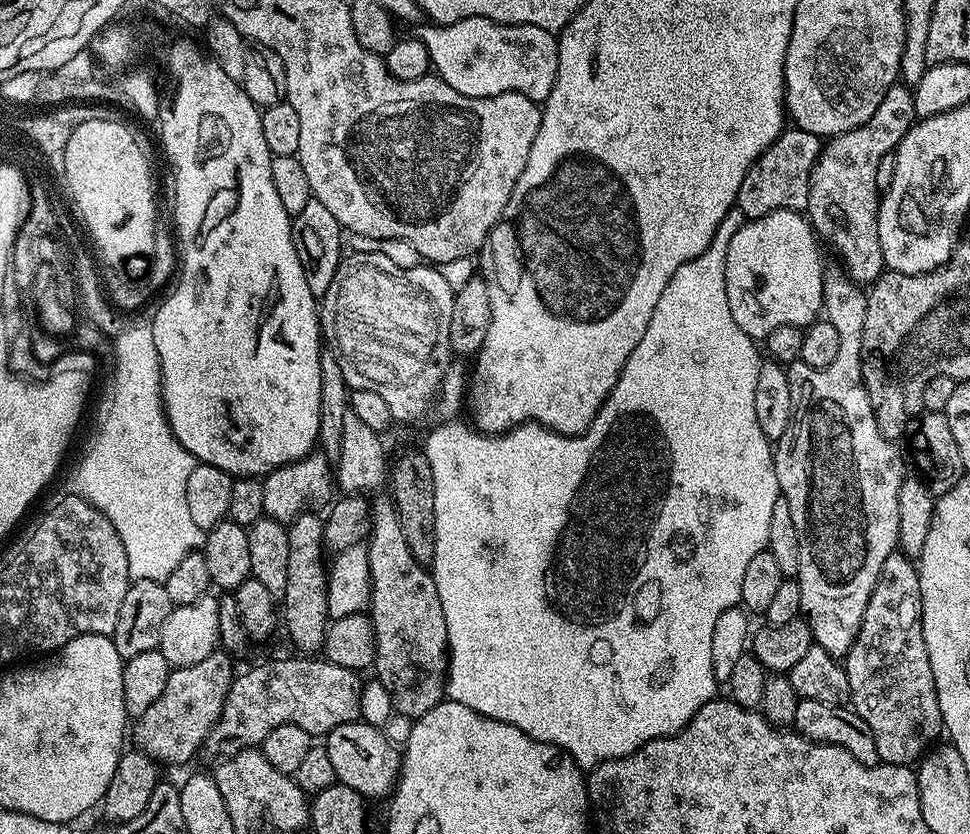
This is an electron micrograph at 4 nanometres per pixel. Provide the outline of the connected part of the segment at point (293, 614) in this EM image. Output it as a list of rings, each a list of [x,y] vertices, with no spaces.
[[[303,512],[287,525],[290,538],[290,566],[286,578],[286,590],[282,597],[282,628],[288,631],[293,649],[304,654],[316,654],[324,647],[324,633],[328,631],[328,607],[326,590],[326,549],[324,547],[325,517],[316,512]]]

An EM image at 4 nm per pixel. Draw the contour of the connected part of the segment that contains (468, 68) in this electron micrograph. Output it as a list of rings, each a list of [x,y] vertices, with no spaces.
[[[475,16],[447,25],[420,24],[415,27],[414,34],[426,46],[433,71],[448,86],[467,97],[521,92],[540,104],[553,89],[559,37],[540,26],[502,24]]]

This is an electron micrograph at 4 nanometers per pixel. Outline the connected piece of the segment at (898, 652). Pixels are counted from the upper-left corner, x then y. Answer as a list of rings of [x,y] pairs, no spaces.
[[[892,552],[886,562],[882,562],[878,582],[870,594],[870,602],[866,602],[866,614],[862,614],[862,626],[854,638],[854,646],[850,646],[842,663],[850,682],[850,707],[870,730],[881,761],[906,765],[919,761],[940,740],[944,719],[938,706],[934,670],[930,670],[930,658],[926,654],[926,638],[922,634],[920,570],[904,552]]]

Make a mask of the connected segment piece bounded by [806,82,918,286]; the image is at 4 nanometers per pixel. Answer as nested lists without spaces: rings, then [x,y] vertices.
[[[903,82],[892,84],[890,90],[886,90],[886,98],[878,102],[878,110],[874,110],[862,126],[831,137],[821,147],[818,162],[810,174],[807,219],[825,245],[836,247],[844,271],[861,286],[875,284],[885,271],[882,238],[878,238],[882,193],[875,186],[877,167],[883,157],[903,145],[904,135],[918,119],[912,93],[913,89]]]

